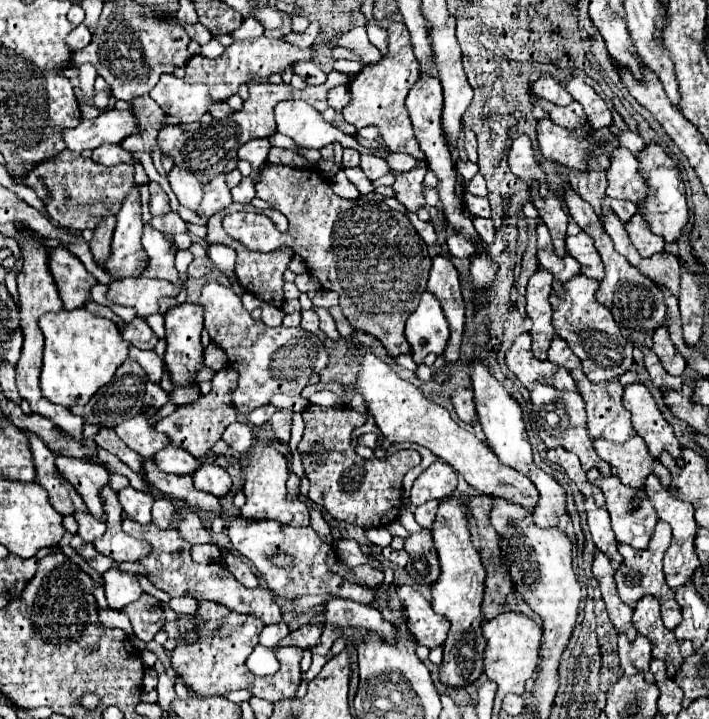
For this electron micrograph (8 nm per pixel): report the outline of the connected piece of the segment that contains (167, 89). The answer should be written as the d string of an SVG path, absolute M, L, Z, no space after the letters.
M164 73L158 85L150 91L150 97L168 113L178 117L182 123L200 121L204 113L214 105L206 85L186 83L174 73Z

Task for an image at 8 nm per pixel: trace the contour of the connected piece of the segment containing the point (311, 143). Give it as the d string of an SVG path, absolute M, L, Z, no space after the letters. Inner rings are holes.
M282 101L274 109L276 127L280 133L294 139L296 145L306 149L320 149L332 141L338 141L343 148L353 148L361 153L370 153L384 157L384 149L374 153L370 149L364 149L354 137L344 134L335 126L326 123L314 107L310 107L304 101ZM304 133L304 135L302 135ZM334 133L334 135L332 135Z

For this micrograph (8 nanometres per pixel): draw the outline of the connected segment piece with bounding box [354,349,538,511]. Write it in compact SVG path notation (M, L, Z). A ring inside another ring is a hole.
M370 349L362 353L360 373L354 383L354 391L360 393L366 401L368 413L374 417L376 425L380 427L382 435L388 443L414 443L428 447L436 457L446 461L454 467L456 473L460 473L478 493L484 495L496 495L504 497L510 503L520 503L528 511L534 509L538 503L538 491L532 481L528 481L526 475L518 475L514 467L502 465L494 451L486 447L486 443L478 441L472 433L462 429L450 413L436 405L434 401L426 399L418 387L414 387L410 381L400 379L382 359L378 359Z

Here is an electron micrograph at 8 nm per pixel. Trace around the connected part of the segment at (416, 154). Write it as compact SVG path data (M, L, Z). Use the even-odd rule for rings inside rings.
M392 21L386 27L386 33L388 33L388 53L378 63L364 65L362 71L352 77L352 81L350 81L352 99L342 109L342 115L344 115L344 121L352 123L356 129L362 129L366 125L378 125L382 141L384 141L384 145L388 145L390 151L400 151L400 153L412 155L414 159L424 159L424 155L418 147L418 141L414 137L408 111L404 107L408 89L418 79L420 63L412 53L408 29L404 27L404 23Z

